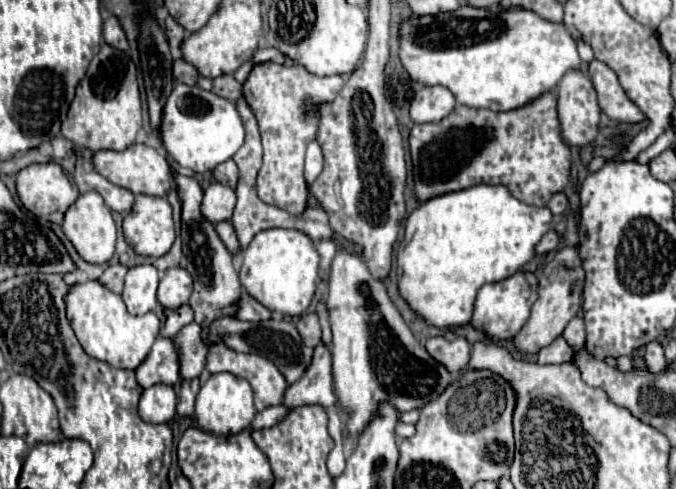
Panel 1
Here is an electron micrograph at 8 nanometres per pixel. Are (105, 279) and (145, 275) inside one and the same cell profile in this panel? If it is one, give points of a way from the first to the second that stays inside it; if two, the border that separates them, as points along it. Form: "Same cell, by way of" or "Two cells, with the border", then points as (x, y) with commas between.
Two cells, with the border (121, 295), (121, 293), (123, 292), (125, 277), (128, 273), (129, 267)

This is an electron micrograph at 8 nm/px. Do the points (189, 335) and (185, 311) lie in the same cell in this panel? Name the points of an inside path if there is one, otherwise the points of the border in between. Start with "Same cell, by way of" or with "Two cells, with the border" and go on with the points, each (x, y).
Two cells, with the border (174, 337), (184, 326), (194, 321)

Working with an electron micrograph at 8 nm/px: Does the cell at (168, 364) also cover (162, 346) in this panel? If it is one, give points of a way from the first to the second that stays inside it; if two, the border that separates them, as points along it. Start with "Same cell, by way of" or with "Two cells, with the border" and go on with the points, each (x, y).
Same cell, by way of (170, 355)

